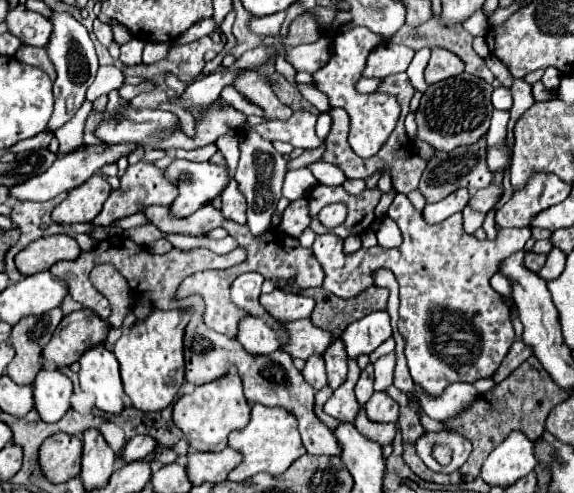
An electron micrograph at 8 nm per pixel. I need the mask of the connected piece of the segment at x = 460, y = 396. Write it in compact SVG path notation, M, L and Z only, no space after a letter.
M456 381L450 383L442 395L430 395L426 393L418 383L414 383L416 395L420 399L420 405L424 409L424 413L436 421L444 421L450 415L456 415L458 411L466 409L478 395L478 391L474 389L472 383L464 383L464 381Z

